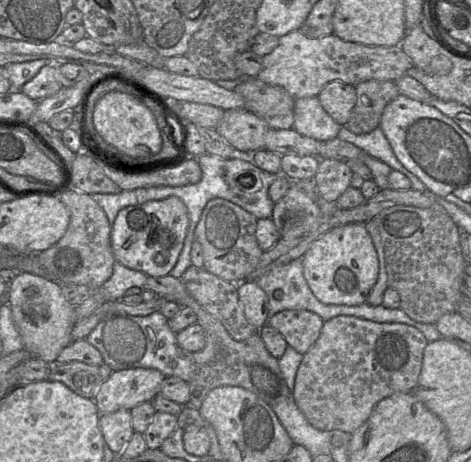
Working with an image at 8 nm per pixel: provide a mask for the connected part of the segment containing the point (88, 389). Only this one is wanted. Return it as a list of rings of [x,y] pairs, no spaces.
[[[80,361],[68,363],[50,362],[48,380],[60,381],[78,395],[95,399],[101,385],[113,369],[106,363],[89,365]]]

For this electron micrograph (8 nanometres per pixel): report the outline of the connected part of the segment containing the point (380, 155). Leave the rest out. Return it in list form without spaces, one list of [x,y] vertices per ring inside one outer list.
[[[342,127],[337,137],[355,145],[369,156],[387,164],[392,170],[397,170],[404,174],[411,182],[411,189],[421,193],[425,191],[425,185],[396,158],[388,140],[379,127],[370,133],[362,135],[356,135],[350,132],[347,127]]]

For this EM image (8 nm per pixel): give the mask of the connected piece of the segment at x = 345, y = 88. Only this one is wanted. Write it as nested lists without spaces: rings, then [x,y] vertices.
[[[334,80],[326,84],[317,97],[323,109],[339,125],[345,126],[356,104],[355,86]]]

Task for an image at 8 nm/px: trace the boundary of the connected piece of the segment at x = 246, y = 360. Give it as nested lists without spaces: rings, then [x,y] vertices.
[[[171,275],[160,277],[148,276],[144,290],[152,290],[159,297],[173,301],[181,307],[190,307],[197,316],[197,322],[205,334],[205,346],[202,350],[193,353],[195,373],[189,382],[190,399],[185,406],[199,410],[207,394],[220,386],[242,387],[267,403],[270,407],[287,399],[292,393],[281,373],[278,359],[266,349],[259,331],[248,339],[237,341],[233,339],[222,323],[209,314],[187,291],[179,278]]]

